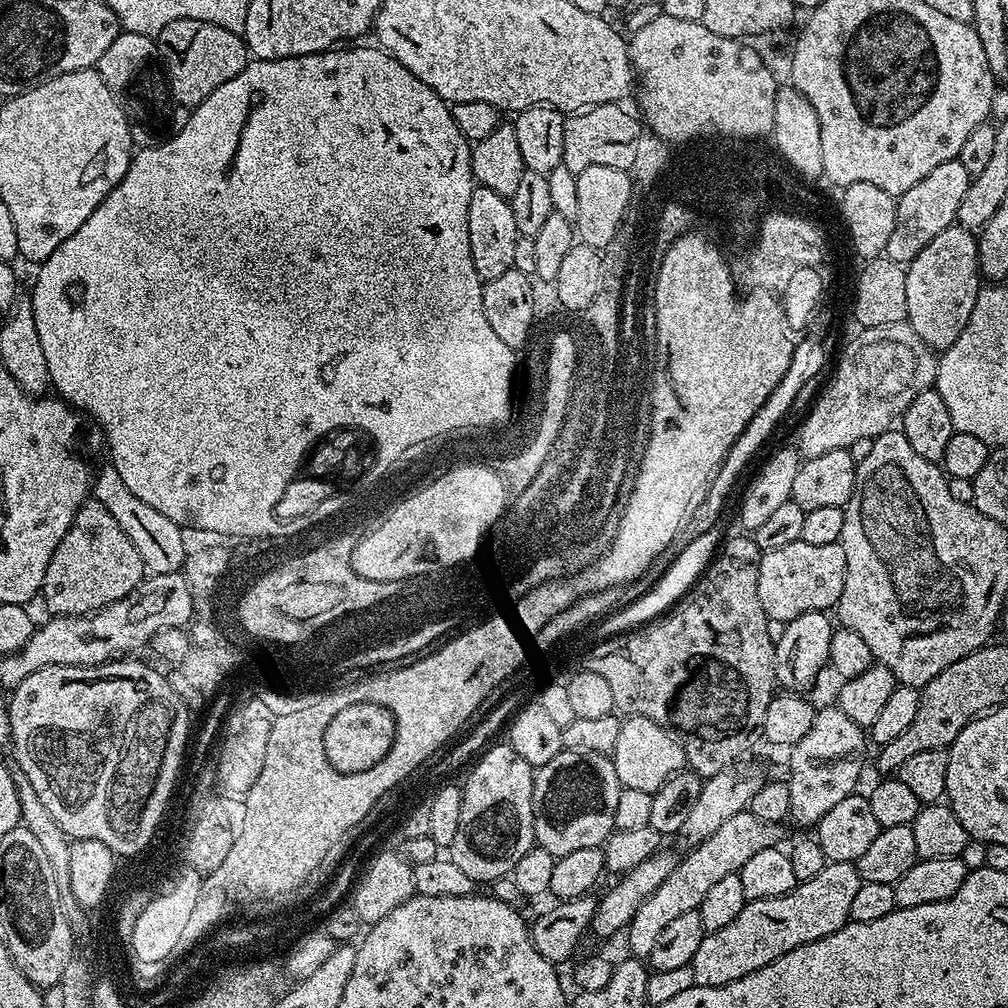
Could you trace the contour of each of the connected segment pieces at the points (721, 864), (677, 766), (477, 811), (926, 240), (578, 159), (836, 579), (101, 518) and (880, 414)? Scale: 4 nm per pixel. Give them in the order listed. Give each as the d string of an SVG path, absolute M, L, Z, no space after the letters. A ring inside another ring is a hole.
M747 810L734 814L734 818L729 818L710 834L702 843L695 845L685 856L681 855L677 859L674 870L670 870L670 878L638 906L634 918L628 923L626 935L628 944L632 947L631 955L636 958L647 958L650 949L654 947L654 938L658 938L658 933L668 925L675 922L680 915L690 914L697 911L706 898L706 894L720 879L726 878L726 874L737 874L742 866L753 854L758 854L767 848L777 847L780 841L779 823L754 818L754 814Z
M629 716L621 723L618 746L614 746L610 755L621 785L630 790L656 792L672 775L686 768L684 747L679 739L658 722L650 722L650 718L641 716Z
M493 743L480 756L485 755L473 766L468 781L462 784L460 813L456 823L454 842L450 849L450 858L454 866L458 866L458 870L463 870L474 882L505 879L514 870L514 862L518 862L518 858L522 858L522 854L526 854L526 850L530 850L536 844L536 835L532 825L534 770L528 765L526 758L518 758L518 754L514 754L514 750L508 747L507 743L495 744Z
M959 158L942 162L942 166L934 166L922 182L910 186L910 190L902 193L896 201L896 217L894 230L890 233L890 242L886 242L884 256L895 262L907 266L911 260L918 258L942 230L956 224L958 206L962 206L962 198L972 184L973 176L962 166Z
M623 103L599 104L569 115L564 121L562 158L566 170L581 172L589 166L614 166L628 170L637 153L642 124L624 109Z
M795 540L790 546L764 552L756 565L758 602L772 622L787 622L802 614L835 609L842 598L842 582L846 582L846 554L840 543L814 546Z
M89 498L78 510L62 542L58 542L58 550L54 550L54 558L50 558L50 566L46 566L42 600L48 603L49 613L58 616L86 616L89 612L110 606L110 602L118 602L129 596L140 587L145 576L144 559L138 550L134 550L134 542L130 542L122 526L110 518L110 510L106 510L106 506L99 504L95 498Z
M904 320L886 326L861 327L859 331L860 333L845 346L828 389L815 397L814 403L808 408L799 425L798 451L804 460L818 458L818 454L826 450L851 449L859 440L875 440L899 421L906 406L918 393L925 392L927 388L935 385L937 353L931 348L923 347L912 327Z

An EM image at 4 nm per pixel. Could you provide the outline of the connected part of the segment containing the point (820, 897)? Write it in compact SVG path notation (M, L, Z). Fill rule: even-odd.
M828 862L814 878L799 881L795 888L778 898L747 901L730 926L722 926L722 930L714 930L702 938L702 946L698 946L691 963L694 985L726 986L798 946L834 934L849 923L850 905L861 883L855 863Z

